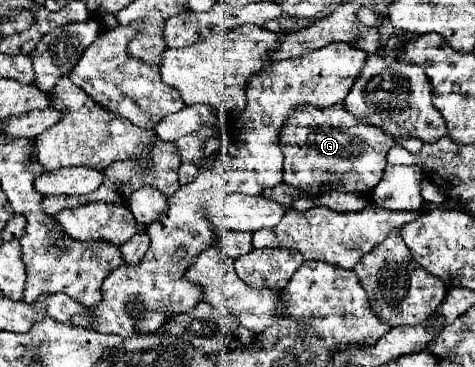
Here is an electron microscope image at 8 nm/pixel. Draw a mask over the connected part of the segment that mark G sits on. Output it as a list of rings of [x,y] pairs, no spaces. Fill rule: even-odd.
[[[342,103],[326,111],[318,107],[298,107],[280,133],[280,147],[284,153],[283,182],[298,189],[317,189],[320,193],[336,189],[368,195],[380,183],[388,165],[386,153],[394,145],[402,145],[410,153],[422,147],[416,139],[390,139],[390,135],[382,135],[378,127],[370,127],[342,111]]]

